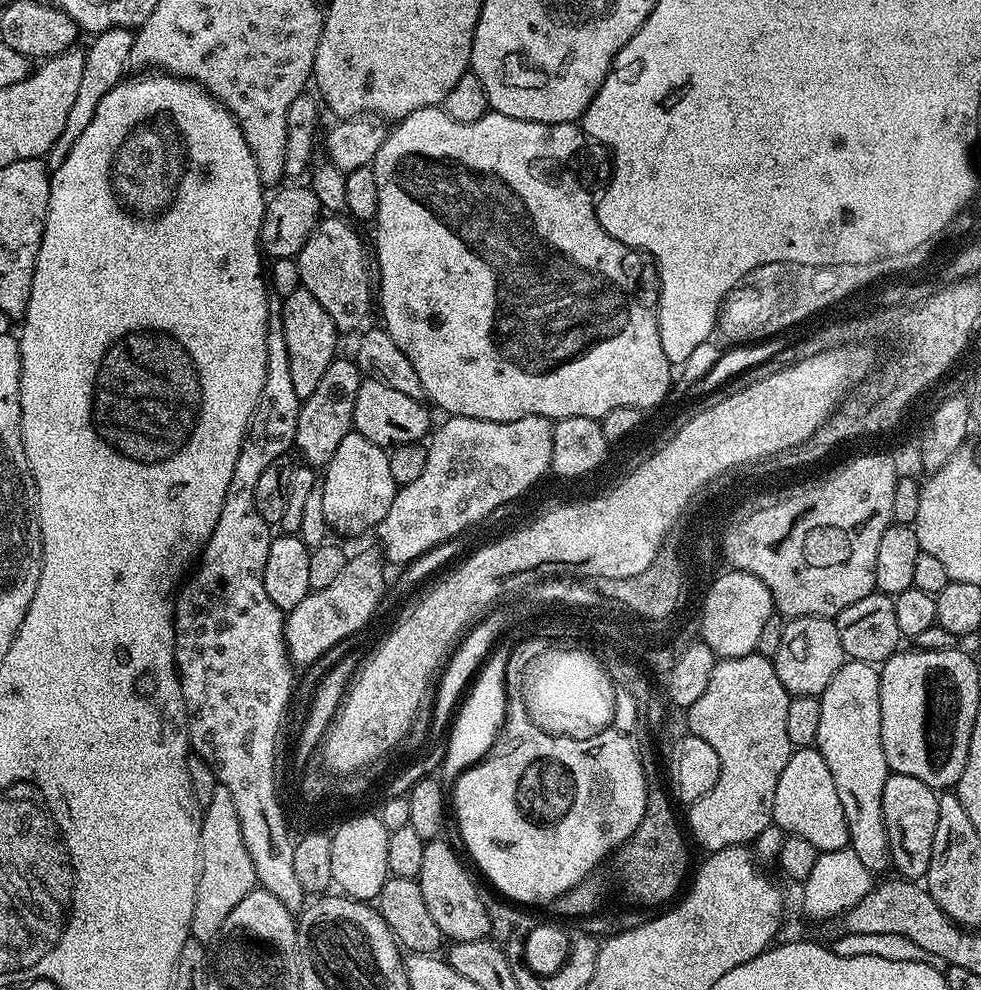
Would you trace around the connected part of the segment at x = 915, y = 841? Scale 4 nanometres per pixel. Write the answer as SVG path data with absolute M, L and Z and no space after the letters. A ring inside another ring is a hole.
M892 772L886 778L886 786L882 786L882 818L890 864L905 880L916 882L928 875L934 826L938 826L939 801L937 789L926 786L926 782L918 782L918 778L910 778L910 774Z

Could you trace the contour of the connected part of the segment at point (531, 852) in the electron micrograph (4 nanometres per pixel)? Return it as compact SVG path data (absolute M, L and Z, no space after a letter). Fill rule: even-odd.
M504 720L503 729L496 737L491 754L461 773L455 780L454 789L456 789L456 820L460 823L460 836L464 839L473 862L484 871L485 878L501 892L499 893L501 897L509 896L520 904L547 905L556 900L558 894L585 883L591 877L588 875L603 862L604 856L611 857L620 845L632 837L634 830L638 830L638 822L642 822L642 814L646 810L648 787L644 767L636 753L636 744L628 748L624 740L612 740L612 744L604 740L604 748L596 748L596 744L592 744L592 752L580 752L580 748L564 752L564 748L560 748L560 756L552 756L552 752L556 752L552 744L564 744L564 740L556 740L556 736L544 736L544 732L536 732L536 728L540 728L540 724L512 724L512 720Z

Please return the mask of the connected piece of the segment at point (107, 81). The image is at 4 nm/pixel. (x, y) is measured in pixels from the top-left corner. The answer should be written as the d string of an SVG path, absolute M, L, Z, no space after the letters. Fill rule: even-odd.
M111 28L105 32L95 33L93 42L89 48L86 48L84 55L84 66L82 68L82 86L78 86L78 94L74 98L74 106L70 106L70 115L66 117L66 126L62 129L62 134L58 134L58 142L50 146L46 157L46 163L49 169L54 170L66 162L66 154L70 154L70 146L78 142L82 130L90 126L94 119L94 110L98 110L98 102L114 90L114 86L125 79L126 73L130 68L130 50L134 46L134 32L131 28Z

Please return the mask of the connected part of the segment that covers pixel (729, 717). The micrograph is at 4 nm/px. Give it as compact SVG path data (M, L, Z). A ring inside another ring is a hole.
M753 654L729 660L717 659L702 698L698 698L698 702L686 709L687 731L702 738L702 742L709 746L714 746L720 759L720 780L714 790L686 808L687 831L693 841L696 839L705 848L705 853L751 845L756 836L762 834L762 830L773 827L774 790L778 790L778 778L782 778L782 770L786 770L786 762L790 762L794 751L790 738L786 735L786 706L789 699L788 691L778 679L775 663L767 656Z

